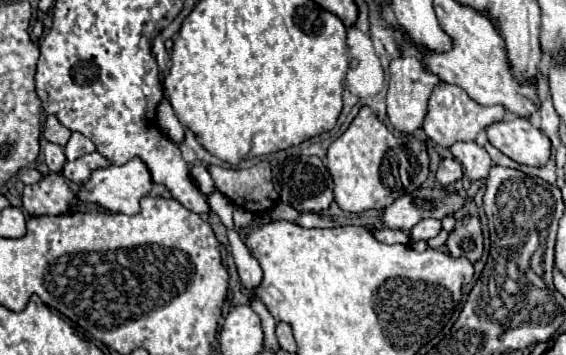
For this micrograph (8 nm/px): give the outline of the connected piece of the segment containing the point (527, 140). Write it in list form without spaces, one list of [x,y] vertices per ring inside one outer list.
[[[528,119],[500,121],[490,125],[486,133],[488,141],[516,163],[544,167],[550,159],[550,139],[540,129],[532,127]]]

